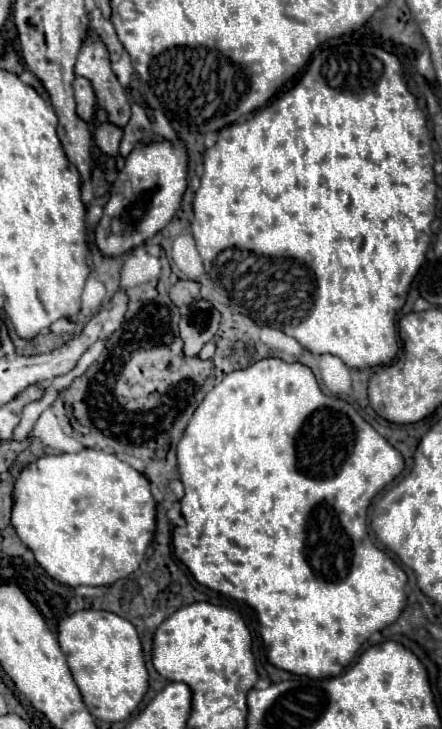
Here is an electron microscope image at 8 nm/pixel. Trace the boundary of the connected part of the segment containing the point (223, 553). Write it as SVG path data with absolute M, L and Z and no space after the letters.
M266 358L248 366L246 370L236 370L226 374L226 378L220 384L216 384L214 390L196 408L194 416L190 418L178 442L176 456L178 456L180 480L184 484L184 498L180 500L180 508L186 524L176 526L172 532L174 554L192 572L196 582L228 598L246 602L250 608L256 610L260 636L264 640L266 658L270 664L296 676L308 676L308 678L336 676L354 660L360 646L374 632L380 632L382 628L396 622L396 618L400 616L406 604L406 594L404 594L406 574L386 552L378 550L370 542L366 532L366 512L370 500L404 470L404 458L348 402L322 394L310 368L302 366L300 362L288 364L278 358Z

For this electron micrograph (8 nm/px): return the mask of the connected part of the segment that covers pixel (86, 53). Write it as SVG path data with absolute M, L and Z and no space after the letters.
M94 34L84 40L74 72L76 76L88 78L92 82L98 106L106 110L108 122L118 128L124 128L130 120L130 102L126 90L110 68L106 46Z

